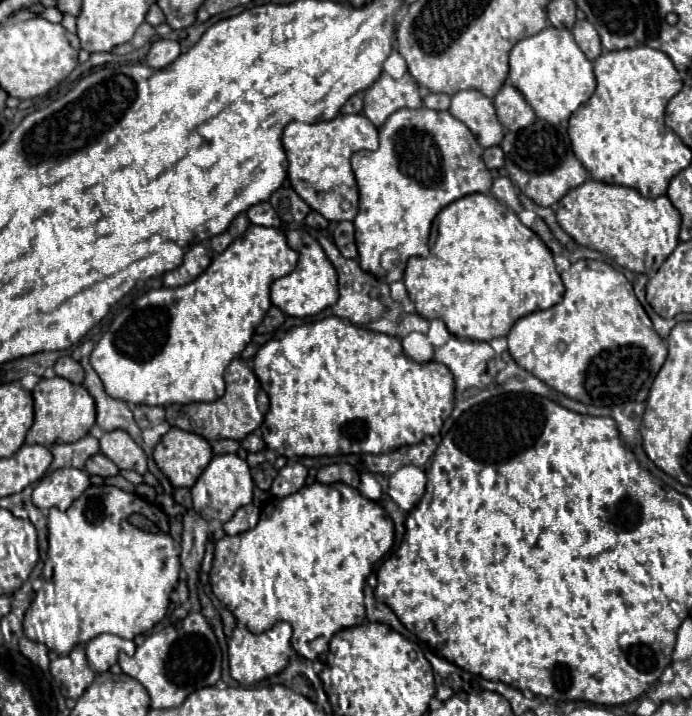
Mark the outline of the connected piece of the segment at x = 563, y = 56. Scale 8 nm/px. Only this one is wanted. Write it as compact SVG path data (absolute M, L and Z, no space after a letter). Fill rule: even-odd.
M548 26L530 38L522 38L512 48L508 78L510 84L524 94L536 116L550 124L560 124L562 120L568 120L570 114L596 90L592 62L576 46L570 30L558 30L554 26Z

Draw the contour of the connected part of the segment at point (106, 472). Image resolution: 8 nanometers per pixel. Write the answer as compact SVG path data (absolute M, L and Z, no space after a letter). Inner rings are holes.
M94 454L86 462L86 472L108 478L108 476L118 474L118 466L114 466L114 462L110 462L110 458L106 458L104 454Z

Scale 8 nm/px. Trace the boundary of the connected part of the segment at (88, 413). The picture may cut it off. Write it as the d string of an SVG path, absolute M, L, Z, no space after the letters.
M42 378L32 390L34 396L34 424L28 430L26 444L40 444L50 448L56 442L76 442L84 438L90 428L96 424L96 406L94 398L82 384L74 384L66 378Z

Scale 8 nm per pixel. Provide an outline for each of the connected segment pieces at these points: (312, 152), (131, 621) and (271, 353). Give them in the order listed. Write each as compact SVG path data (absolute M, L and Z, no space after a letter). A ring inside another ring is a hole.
M340 114L334 120L304 124L290 122L282 136L288 156L288 178L298 196L326 220L352 220L358 214L358 186L350 166L350 156L356 150L378 148L378 130L364 114Z
M90 486L78 500L74 500L74 504L68 508L68 510L58 510L58 508L50 508L50 514L48 514L48 550L47 558L44 561L42 577L44 580L44 591L40 590L36 593L33 603L26 611L23 620L24 634L34 640L34 642L42 642L46 644L50 650L54 650L56 654L68 654L74 646L78 644L86 644L88 640L92 640L94 636L98 634L104 634L104 632L110 632L110 634L116 634L116 636L122 636L122 638L128 638L132 640L134 636L138 634L144 634L148 630L152 630L168 612L168 604L170 604L170 594L172 590L176 588L176 582L178 582L178 572L180 572L180 544L168 534L168 516L160 510L158 504L152 504L136 494L130 494L130 492L124 492L120 488L114 488L114 486ZM132 516L142 516L142 518L148 518L150 520L150 530L142 530L140 526L136 526L132 522Z
M336 316L290 328L284 338L266 342L253 358L253 371L256 372L256 376L262 384L262 388L266 390L266 394L270 396L270 410L268 410L268 414L266 414L266 418L264 418L260 427L263 440L267 448L275 450L286 458L294 458L294 456L336 456L336 454L360 454L360 452L384 454L384 452L396 450L400 446L420 444L424 440L424 436L434 436L434 434L440 432L442 422L450 416L452 406L454 406L454 376L450 374L450 370L444 364L440 364L440 362L418 364L418 362L406 358L406 354L402 350L402 344L400 344L400 338L380 334L380 332L372 332L372 330L366 330L366 328L360 328L360 326L354 326L354 324L346 324L344 320L340 320Z

